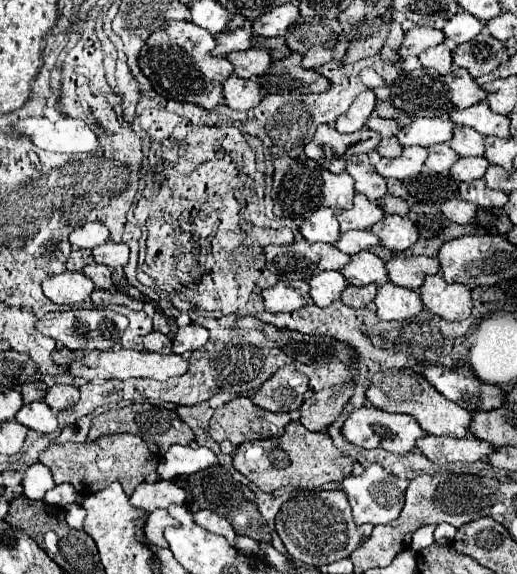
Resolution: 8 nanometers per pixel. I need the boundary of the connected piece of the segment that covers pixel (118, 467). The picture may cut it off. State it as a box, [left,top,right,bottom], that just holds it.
[39,433,159,495]

